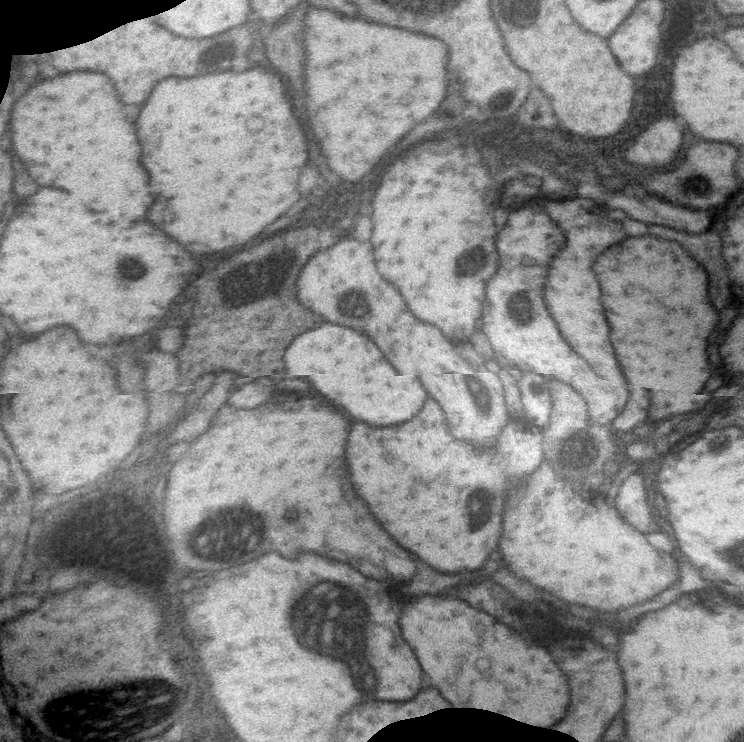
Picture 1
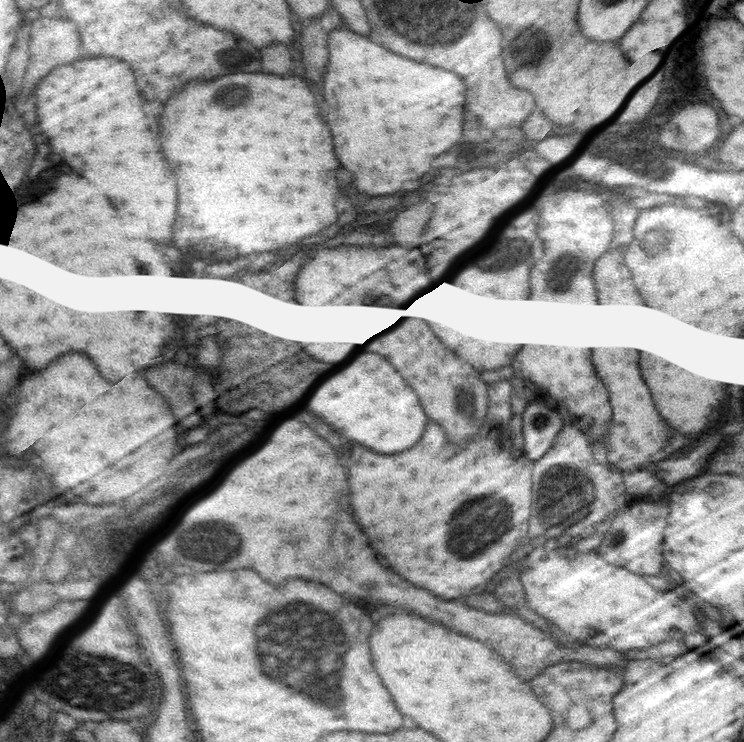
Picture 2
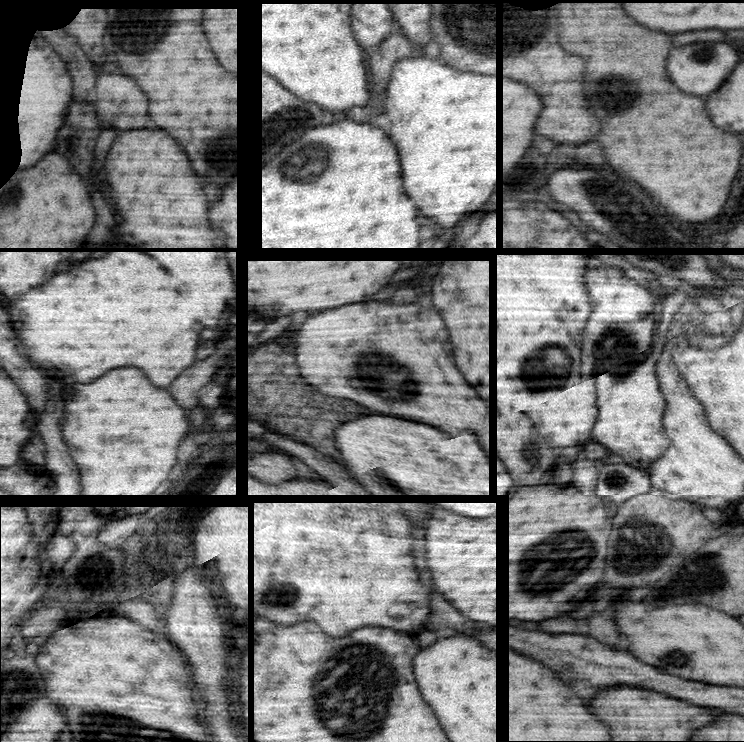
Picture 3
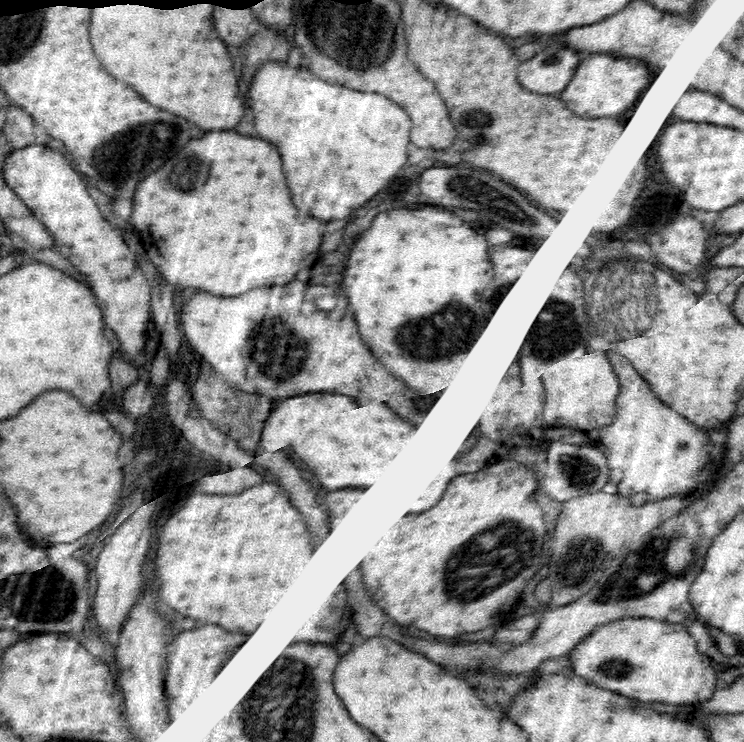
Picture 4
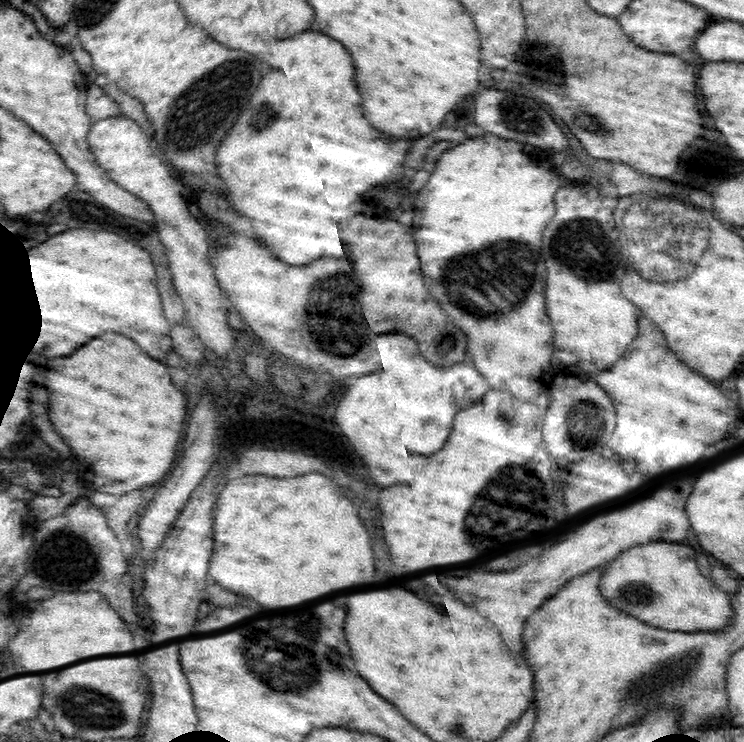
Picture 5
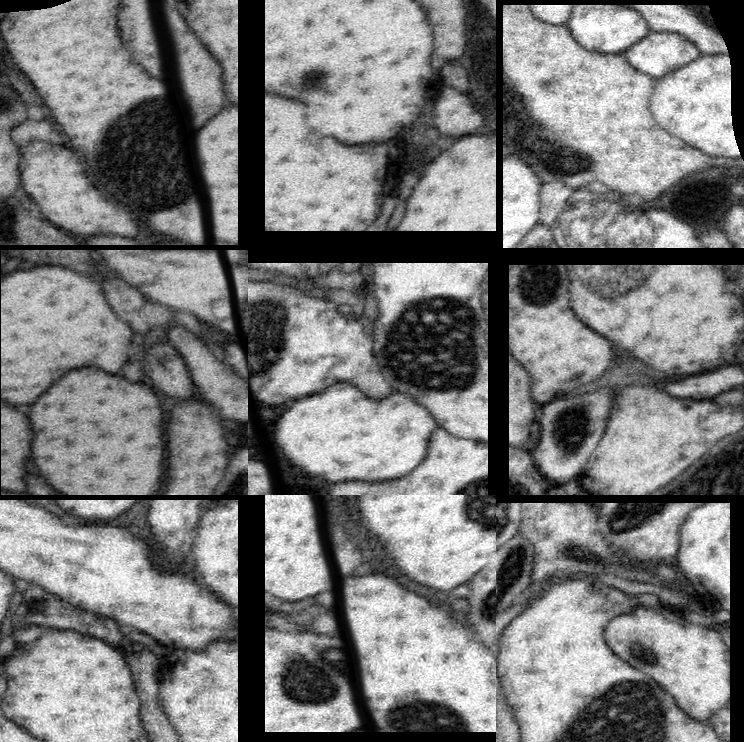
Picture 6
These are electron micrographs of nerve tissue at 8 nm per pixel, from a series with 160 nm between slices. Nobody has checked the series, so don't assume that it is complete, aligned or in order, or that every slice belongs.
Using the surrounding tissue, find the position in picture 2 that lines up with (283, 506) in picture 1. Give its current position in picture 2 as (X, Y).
(273, 524)

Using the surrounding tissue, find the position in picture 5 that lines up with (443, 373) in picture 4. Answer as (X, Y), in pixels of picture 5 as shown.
(493, 320)

